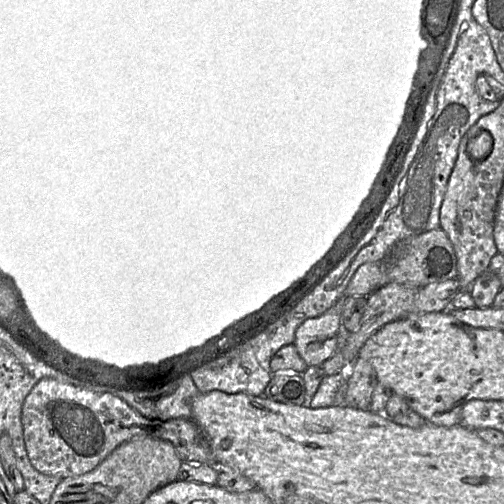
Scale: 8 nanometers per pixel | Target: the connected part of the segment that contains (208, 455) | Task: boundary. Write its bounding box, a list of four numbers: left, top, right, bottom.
[21,378,217,479]

